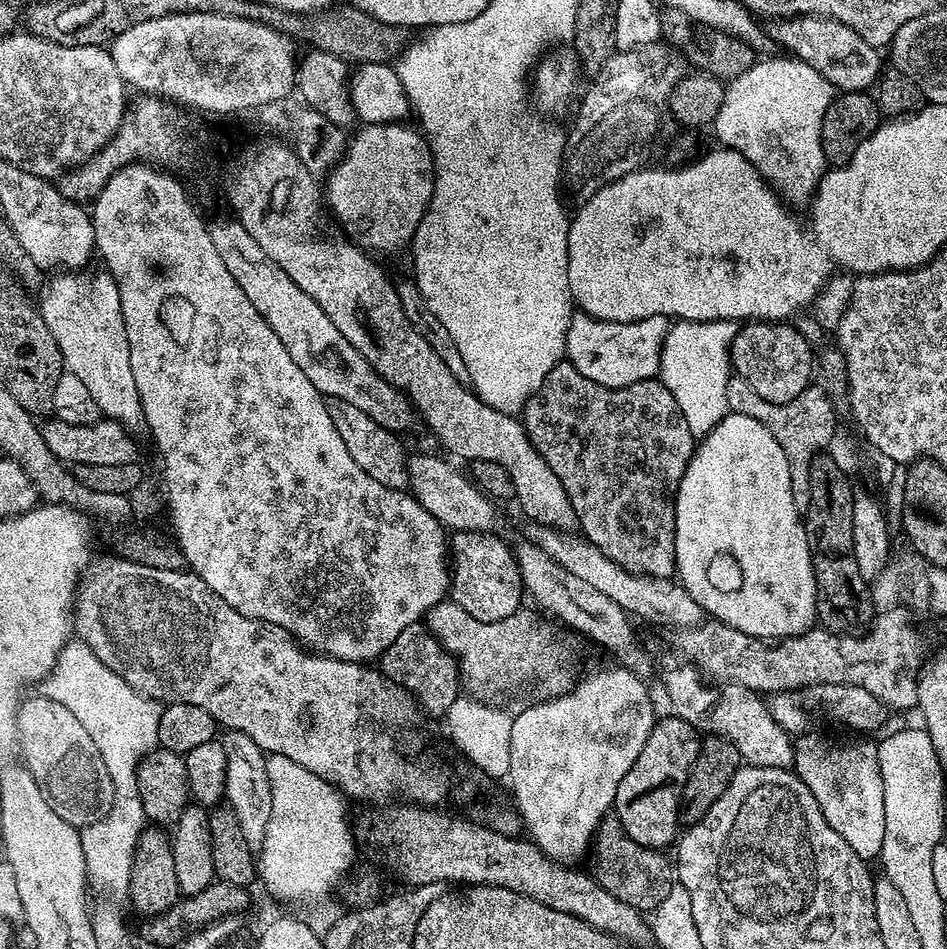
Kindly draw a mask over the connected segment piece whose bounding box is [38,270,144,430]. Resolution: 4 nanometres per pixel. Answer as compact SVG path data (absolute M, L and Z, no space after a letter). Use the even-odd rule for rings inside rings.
M64 270L44 288L38 299L38 307L46 326L50 326L50 334L54 334L54 342L58 342L58 350L62 350L62 358L67 371L74 373L80 381L86 382L86 390L98 402L101 413L107 419L116 420L128 430L134 430L144 424L144 411L138 398L138 386L134 383L134 370L130 370L130 350L126 338L126 326L120 313L120 295L115 280L103 278L95 280L87 276L84 270Z

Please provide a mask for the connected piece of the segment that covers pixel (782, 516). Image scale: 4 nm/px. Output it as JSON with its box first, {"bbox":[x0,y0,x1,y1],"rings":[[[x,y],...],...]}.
{"bbox":[676,411,816,640],"rings":[[[729,411],[727,416],[720,419],[718,426],[714,426],[714,430],[710,430],[707,436],[699,441],[698,447],[693,451],[692,460],[686,466],[686,474],[676,495],[676,570],[679,583],[683,584],[690,598],[694,598],[694,602],[698,602],[698,606],[702,606],[713,621],[728,624],[744,634],[759,636],[764,640],[802,635],[814,628],[813,624],[804,624],[804,607],[806,598],[816,590],[816,575],[802,514],[794,506],[790,462],[786,462],[786,454],[782,454],[778,438],[774,438],[772,431],[762,422],[758,422],[758,418]]]}

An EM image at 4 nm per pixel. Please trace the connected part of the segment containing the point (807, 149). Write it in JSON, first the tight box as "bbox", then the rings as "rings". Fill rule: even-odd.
{"bbox":[714,55,834,205],"rings":[[[780,55],[757,59],[750,70],[746,70],[746,74],[738,74],[738,78],[727,81],[724,105],[722,110],[718,110],[714,129],[719,143],[725,148],[741,152],[759,170],[760,175],[774,185],[775,191],[782,194],[789,205],[807,205],[820,184],[820,177],[826,171],[822,150],[822,118],[832,105],[834,89],[830,81],[814,70],[814,66],[806,66],[806,62]]]}

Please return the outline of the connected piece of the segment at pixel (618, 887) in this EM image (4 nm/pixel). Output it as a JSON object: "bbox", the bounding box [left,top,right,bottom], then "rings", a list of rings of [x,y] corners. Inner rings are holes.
{"bbox":[594,814,674,913],"rings":[[[614,814],[601,818],[600,825],[594,837],[594,856],[596,852],[596,881],[614,898],[622,898],[626,906],[634,906],[639,912],[651,913],[670,894],[674,883],[674,864],[664,857],[659,848],[643,848],[622,830],[622,822]]]}

